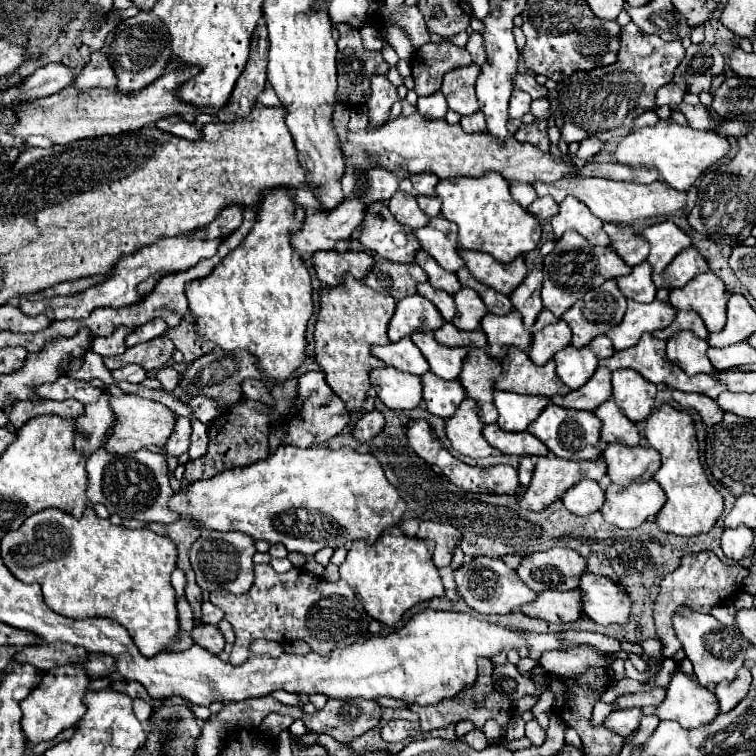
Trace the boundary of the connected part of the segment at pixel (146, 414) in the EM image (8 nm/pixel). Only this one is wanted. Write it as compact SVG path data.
M121 395L121 397L109 397L111 405L113 405L113 413L115 413L115 427L111 437L105 443L105 449L113 455L123 455L123 453L131 453L131 451L139 451L147 445L165 445L173 425L175 425L175 417L173 413L151 399L143 399L137 395Z

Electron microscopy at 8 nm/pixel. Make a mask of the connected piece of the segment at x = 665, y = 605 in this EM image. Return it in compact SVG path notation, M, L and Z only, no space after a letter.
M701 551L701 553L691 553L691 555L685 555L681 559L681 565L677 567L677 571L669 573L663 581L661 581L661 589L659 589L659 595L655 599L655 627L657 627L657 639L663 643L663 655L661 659L657 661L657 669L655 673L649 677L647 683L653 683L661 671L661 665L663 665L663 659L667 657L673 657L679 649L681 649L681 643L677 641L677 635L673 633L673 623L671 623L671 617L673 617L673 611L677 605L691 605L695 607L697 611L703 611L703 613L709 613L709 609L713 605L719 605L719 603L725 603L731 595L739 593L741 589L741 581L747 577L747 569L743 569L741 565L729 565L729 563L723 563L713 551Z

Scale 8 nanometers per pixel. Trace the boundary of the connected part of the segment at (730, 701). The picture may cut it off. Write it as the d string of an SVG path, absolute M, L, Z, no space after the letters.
M745 667L739 671L735 681L731 681L731 683L721 681L715 689L715 695L717 695L717 701L719 701L719 713L731 711L741 699L745 699L749 685L751 685L751 673Z

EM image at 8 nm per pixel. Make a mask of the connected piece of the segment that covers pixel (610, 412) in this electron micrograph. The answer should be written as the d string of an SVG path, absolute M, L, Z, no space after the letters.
M613 399L605 401L595 409L595 415L601 419L601 441L603 443L625 443L639 445L639 431L633 421L629 421Z

